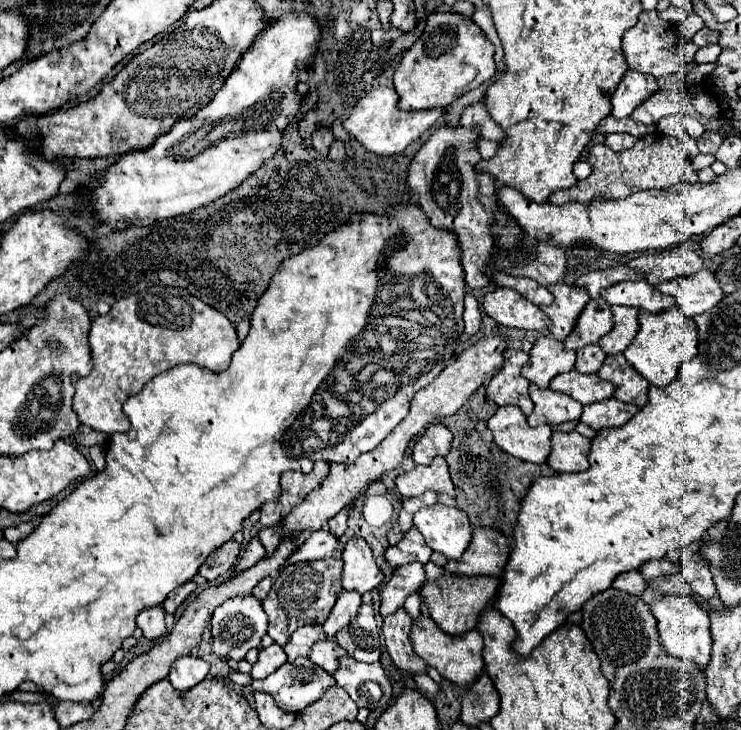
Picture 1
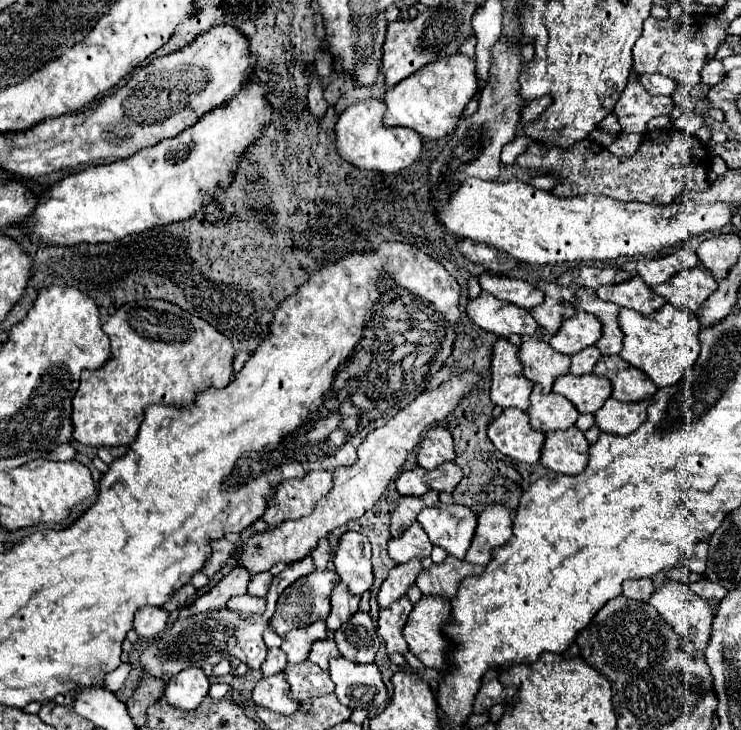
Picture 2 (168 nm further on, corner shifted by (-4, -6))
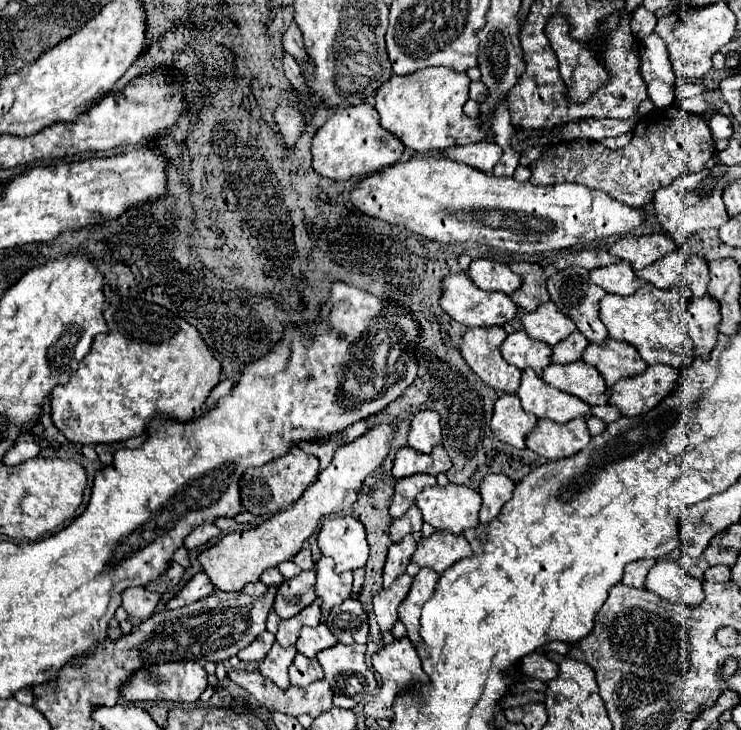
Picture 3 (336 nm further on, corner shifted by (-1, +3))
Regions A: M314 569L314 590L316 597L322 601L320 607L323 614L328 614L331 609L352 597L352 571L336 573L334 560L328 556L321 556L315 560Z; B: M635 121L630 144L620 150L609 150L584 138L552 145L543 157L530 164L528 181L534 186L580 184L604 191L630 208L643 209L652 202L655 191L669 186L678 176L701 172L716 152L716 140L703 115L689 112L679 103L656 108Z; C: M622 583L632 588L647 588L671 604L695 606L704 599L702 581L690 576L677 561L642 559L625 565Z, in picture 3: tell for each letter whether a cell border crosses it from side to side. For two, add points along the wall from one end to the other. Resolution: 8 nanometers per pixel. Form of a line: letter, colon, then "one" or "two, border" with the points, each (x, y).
A: one
B: one
C: two, border (657, 559), (646, 573), (645, 587)

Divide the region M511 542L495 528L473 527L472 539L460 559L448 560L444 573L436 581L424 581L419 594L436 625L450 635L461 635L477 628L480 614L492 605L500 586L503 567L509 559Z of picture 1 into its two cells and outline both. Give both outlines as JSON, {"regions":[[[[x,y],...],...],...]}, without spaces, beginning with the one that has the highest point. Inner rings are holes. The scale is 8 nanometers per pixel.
{"regions":[[[[488,526],[473,527],[470,545],[460,559],[448,560],[444,572],[500,577],[508,562],[510,547],[510,540],[501,531]]],[[[444,572],[436,581],[424,581],[419,594],[424,601],[430,617],[436,625],[450,635],[461,635],[477,628],[480,614],[492,605],[500,586],[500,577],[491,575],[467,576],[457,572]]]]}

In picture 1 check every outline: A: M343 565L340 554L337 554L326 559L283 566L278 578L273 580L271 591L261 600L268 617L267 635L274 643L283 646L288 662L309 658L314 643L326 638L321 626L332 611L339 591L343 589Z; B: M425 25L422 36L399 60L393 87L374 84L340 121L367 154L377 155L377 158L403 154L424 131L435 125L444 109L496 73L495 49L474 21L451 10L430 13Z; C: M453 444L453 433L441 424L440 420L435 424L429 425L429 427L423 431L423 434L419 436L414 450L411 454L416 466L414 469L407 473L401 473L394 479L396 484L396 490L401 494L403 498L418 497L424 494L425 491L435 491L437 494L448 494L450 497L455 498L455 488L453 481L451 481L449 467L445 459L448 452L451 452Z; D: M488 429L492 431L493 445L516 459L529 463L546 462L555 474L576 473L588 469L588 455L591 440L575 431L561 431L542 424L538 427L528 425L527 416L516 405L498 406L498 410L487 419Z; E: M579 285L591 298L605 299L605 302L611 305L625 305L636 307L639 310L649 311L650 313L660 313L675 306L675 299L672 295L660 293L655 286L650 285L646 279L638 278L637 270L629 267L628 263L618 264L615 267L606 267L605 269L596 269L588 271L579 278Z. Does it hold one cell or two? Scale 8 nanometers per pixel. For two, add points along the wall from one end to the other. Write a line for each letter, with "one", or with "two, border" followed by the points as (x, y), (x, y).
A: two, border (321, 625), (313, 623), (300, 626), (283, 646)
B: two, border (393, 87), (397, 98), (396, 105), (403, 110), (443, 109)
C: two, border (444, 458), (439, 455), (428, 464), (416, 464)
D: two, border (553, 428), (550, 436), (550, 449), (545, 461)
E: two, border (637, 279), (621, 280), (613, 285), (606, 286), (599, 293), (600, 297)

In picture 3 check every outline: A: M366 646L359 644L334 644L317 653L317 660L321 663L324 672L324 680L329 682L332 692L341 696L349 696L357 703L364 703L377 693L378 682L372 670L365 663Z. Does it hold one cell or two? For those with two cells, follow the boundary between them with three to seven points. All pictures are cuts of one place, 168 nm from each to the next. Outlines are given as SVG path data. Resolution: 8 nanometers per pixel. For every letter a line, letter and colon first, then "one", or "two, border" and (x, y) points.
A: one

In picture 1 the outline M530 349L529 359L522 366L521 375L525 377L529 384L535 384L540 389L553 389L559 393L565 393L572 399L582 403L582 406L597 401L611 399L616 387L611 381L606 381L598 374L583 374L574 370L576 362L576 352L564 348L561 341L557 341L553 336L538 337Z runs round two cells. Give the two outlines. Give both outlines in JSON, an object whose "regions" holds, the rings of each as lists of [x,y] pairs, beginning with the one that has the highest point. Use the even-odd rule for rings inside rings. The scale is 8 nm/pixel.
{"regions":[[[[553,336],[538,337],[533,344],[528,353],[529,359],[521,369],[522,377],[529,384],[547,389],[556,375],[574,369],[576,352],[564,348],[564,344]]],[[[572,369],[552,378],[549,389],[565,393],[584,406],[611,399],[616,387],[611,381],[600,378],[598,374],[583,374]]]]}

